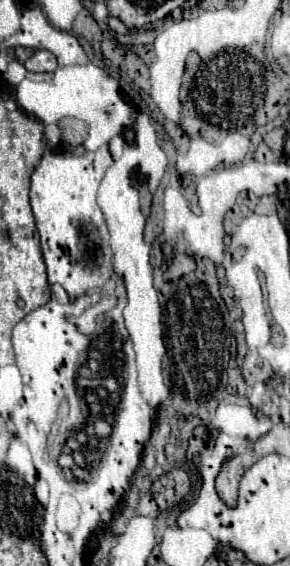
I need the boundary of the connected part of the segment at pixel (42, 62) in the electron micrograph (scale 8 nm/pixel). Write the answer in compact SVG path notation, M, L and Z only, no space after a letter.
M39 49L39 51L35 51L35 55L29 61L25 61L25 67L35 73L55 73L57 57L51 51Z

